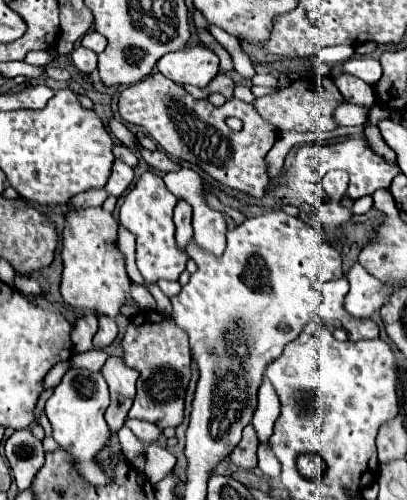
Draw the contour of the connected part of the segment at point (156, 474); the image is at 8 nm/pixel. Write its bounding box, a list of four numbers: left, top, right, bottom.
[144,444,174,484]

